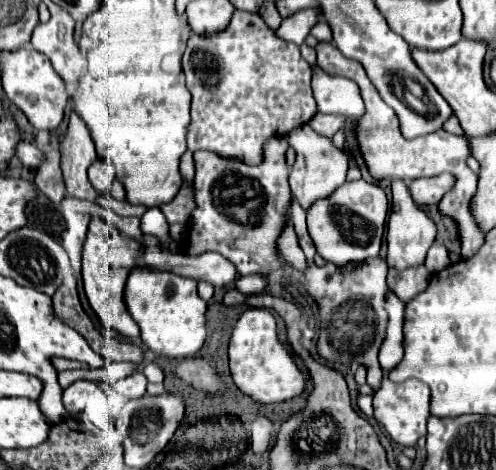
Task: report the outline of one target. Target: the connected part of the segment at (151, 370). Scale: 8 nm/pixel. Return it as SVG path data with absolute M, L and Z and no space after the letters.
M148 363L148 365L144 365L144 375L148 377L148 381L150 383L162 383L162 379L164 379L164 373L162 373L162 369L156 365L156 363Z

